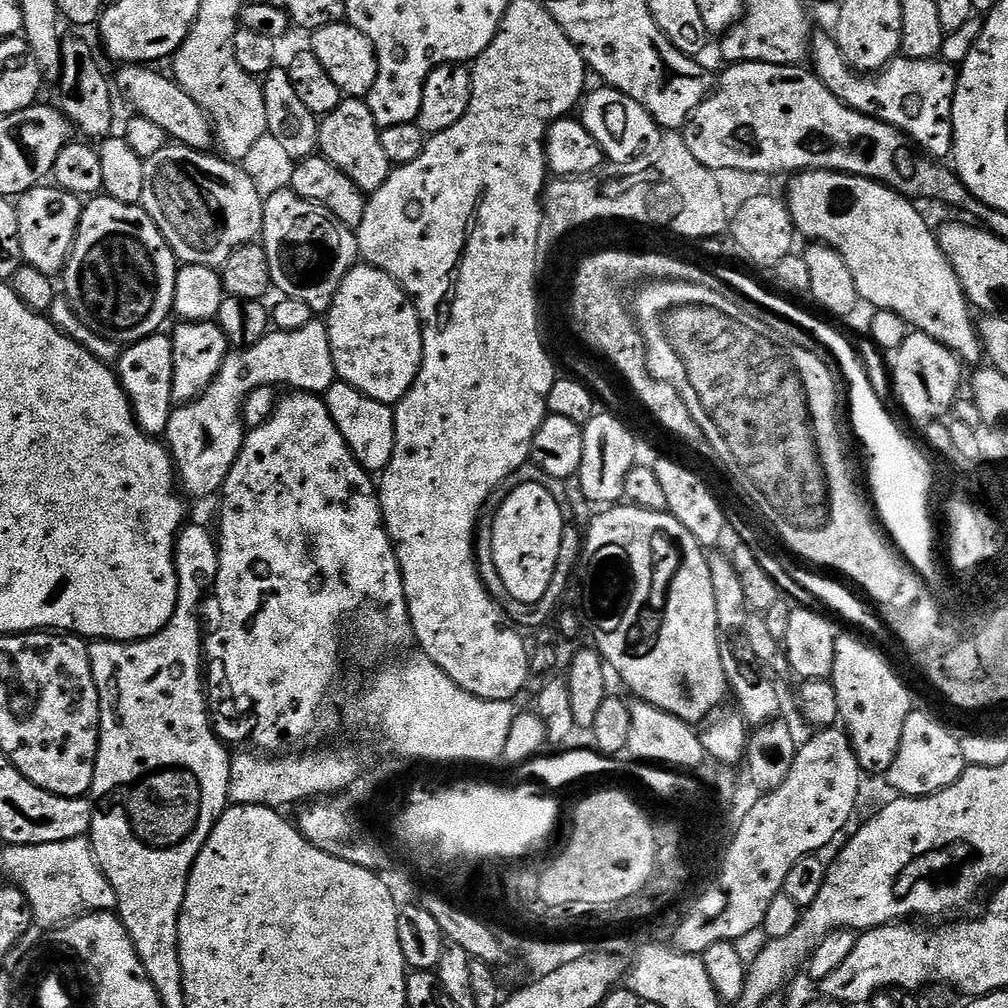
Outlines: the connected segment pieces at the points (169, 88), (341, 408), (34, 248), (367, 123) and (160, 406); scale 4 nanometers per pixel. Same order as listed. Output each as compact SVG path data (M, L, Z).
M147 65L124 66L119 71L116 78L114 76L115 87L120 87L121 94L133 104L135 110L152 123L149 125L186 148L209 151L210 146L215 145L215 131L207 113L171 77L166 74L165 77Z
M343 382L329 386L323 402L328 408L334 426L338 428L349 450L352 451L353 458L369 474L383 473L384 467L391 462L394 454L396 418L393 409Z
M37 186L23 192L15 201L18 214L18 234L24 255L24 263L42 270L42 274L55 277L63 273L68 263L68 253L76 241L76 231L80 225L81 197L63 192L55 186Z
M360 98L341 99L333 112L328 112L319 121L320 142L318 145L319 155L324 156L346 174L360 187L360 191L365 194L376 192L382 182L394 167L392 157L386 154L386 149L382 144L382 129L374 122L374 114L370 114L370 106Z
M168 334L147 336L145 340L139 340L136 344L129 344L123 349L118 361L118 375L120 384L124 387L128 401L132 404L132 413L136 415L136 422L140 428L150 437L163 437L168 429L168 423L172 417L174 401L172 399L172 383L174 382L174 358L172 357L172 338Z

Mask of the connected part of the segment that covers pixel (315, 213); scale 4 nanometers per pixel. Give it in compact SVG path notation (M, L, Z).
M291 187L263 197L263 201L262 243L266 250L266 258L270 262L272 288L280 291L281 297L306 302L306 306L310 306L314 314L327 313L334 302L334 293L342 286L346 274L351 268L357 267L360 248L356 244L355 231L347 228L338 218L334 218L330 210L326 210L321 204L302 198L297 192L292 191Z

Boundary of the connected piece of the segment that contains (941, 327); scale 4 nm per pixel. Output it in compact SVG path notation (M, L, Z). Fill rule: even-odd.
M809 170L791 177L792 185L788 188L788 196L786 195L786 203L788 212L792 215L792 222L797 233L800 232L805 236L805 241L824 244L828 248L834 249L842 258L842 262L846 262L846 266L850 266L850 274L854 278L854 286L856 287L857 297L861 301L864 300L868 304L873 304L873 309L882 311L892 311L911 326L917 333L929 336L929 341L935 342L937 345L945 344L952 352L957 352L966 363L976 366L982 360L982 345L980 342L980 333L978 331L977 321L972 321L974 315L973 309L970 307L968 297L965 296L962 286L958 282L958 274L954 274L954 270L950 266L950 262L942 254L940 249L940 241L937 233L928 229L928 224L924 221L924 216L915 208L913 201L909 197L899 193L894 188L888 187L886 184L880 183L879 180L867 180L865 176L852 176L848 172L817 172Z

